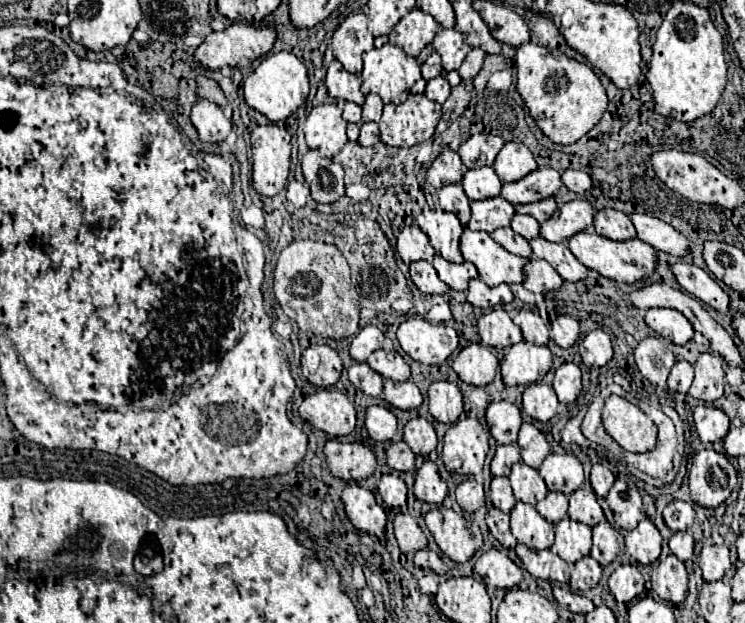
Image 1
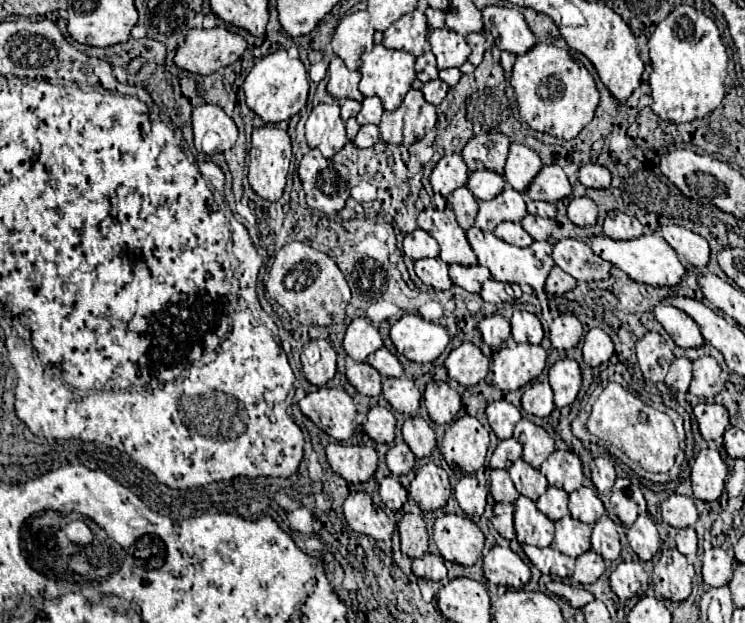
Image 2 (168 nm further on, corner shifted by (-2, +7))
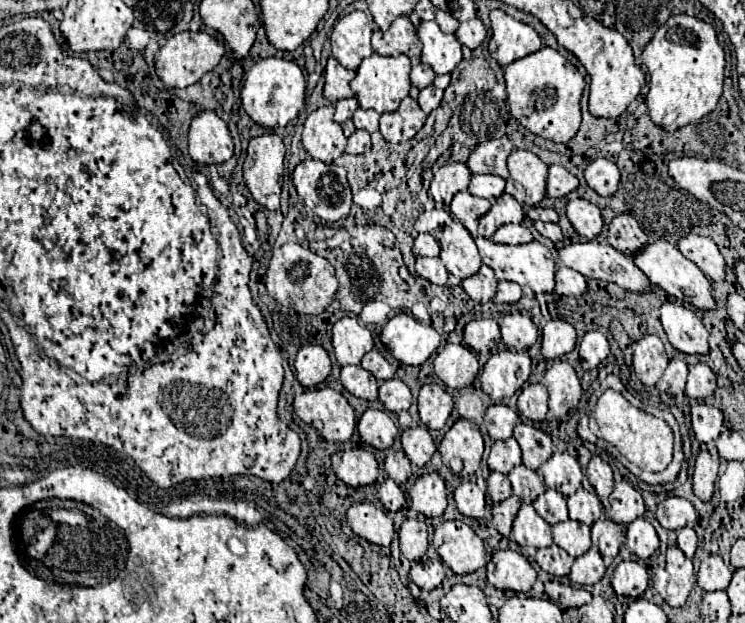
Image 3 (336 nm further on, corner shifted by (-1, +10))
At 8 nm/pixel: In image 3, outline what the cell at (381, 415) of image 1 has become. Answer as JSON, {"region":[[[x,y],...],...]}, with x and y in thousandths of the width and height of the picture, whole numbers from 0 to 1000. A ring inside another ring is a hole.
{"region":[[[509,655],[490,658],[487,668],[482,671],[479,690],[482,690],[482,700],[487,709],[493,709],[509,722],[525,719],[528,706],[536,700],[536,690],[533,690],[530,677],[525,674],[525,668]]]}

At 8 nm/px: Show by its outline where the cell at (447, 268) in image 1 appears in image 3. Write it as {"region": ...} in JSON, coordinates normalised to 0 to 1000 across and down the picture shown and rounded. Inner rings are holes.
{"region":[[[646,427],[646,433],[624,449],[619,449],[621,465],[640,485],[656,485],[664,475],[664,459],[667,459],[667,446],[662,440],[662,433],[656,427]]]}

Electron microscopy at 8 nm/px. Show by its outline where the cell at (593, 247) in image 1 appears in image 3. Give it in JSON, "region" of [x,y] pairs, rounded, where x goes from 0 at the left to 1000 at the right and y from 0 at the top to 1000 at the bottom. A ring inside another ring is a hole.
{"region":[[[877,385],[871,392],[866,392],[858,404],[852,404],[847,411],[850,424],[871,446],[874,456],[890,462],[898,475],[909,478],[909,482],[917,482],[917,485],[925,485],[936,494],[949,494],[954,498],[960,491],[960,482],[957,482],[957,462],[954,462],[954,453],[952,446],[928,421],[922,417],[911,401],[909,395],[898,392],[895,385]]]}

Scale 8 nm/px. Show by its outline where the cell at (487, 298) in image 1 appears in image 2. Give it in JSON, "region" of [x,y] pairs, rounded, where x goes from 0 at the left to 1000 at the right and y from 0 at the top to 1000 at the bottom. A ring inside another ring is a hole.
{"region":[[[655,448],[650,457],[647,457],[647,467],[644,467],[644,477],[655,486],[677,486],[677,483],[687,483],[687,480],[695,480],[701,470],[698,470],[698,461],[695,457],[682,457],[682,454],[671,454],[671,451],[663,451],[663,448]]]}

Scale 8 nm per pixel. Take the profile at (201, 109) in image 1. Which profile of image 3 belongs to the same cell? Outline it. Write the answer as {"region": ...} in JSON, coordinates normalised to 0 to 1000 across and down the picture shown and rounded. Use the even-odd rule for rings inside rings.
{"region":[[[267,180],[254,205],[254,247],[264,263],[299,263],[313,250],[305,199],[286,180]]]}

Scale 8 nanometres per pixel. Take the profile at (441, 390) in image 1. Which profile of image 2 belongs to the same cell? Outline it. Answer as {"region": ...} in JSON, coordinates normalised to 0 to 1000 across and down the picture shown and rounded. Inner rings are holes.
{"region":[[[580,612],[572,618],[569,628],[569,650],[574,657],[577,673],[585,682],[601,682],[609,676],[612,663],[617,660],[617,634],[601,621],[601,615]]]}

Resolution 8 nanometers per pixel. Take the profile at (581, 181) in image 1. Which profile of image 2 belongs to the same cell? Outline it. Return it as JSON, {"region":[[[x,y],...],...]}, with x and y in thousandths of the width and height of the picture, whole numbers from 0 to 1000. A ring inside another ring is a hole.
{"region":[[[789,262],[789,265],[779,268],[776,291],[787,300],[795,300],[795,303],[816,303],[819,291],[821,291],[821,278],[808,265]]]}

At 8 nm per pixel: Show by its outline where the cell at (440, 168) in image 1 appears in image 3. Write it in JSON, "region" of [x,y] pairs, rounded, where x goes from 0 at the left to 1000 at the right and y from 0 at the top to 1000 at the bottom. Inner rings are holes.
{"region":[[[619,260],[597,263],[597,266],[584,273],[576,311],[581,315],[581,321],[587,327],[592,327],[592,334],[600,334],[605,318],[613,308],[627,305],[630,286],[632,286],[632,276],[630,276],[630,270],[624,263],[619,263]]]}

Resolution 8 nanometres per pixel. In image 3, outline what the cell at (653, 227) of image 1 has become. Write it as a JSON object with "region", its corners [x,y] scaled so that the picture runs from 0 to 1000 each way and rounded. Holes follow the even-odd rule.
{"region":[[[919,376],[917,382],[911,382],[909,398],[922,417],[933,421],[946,443],[952,443],[954,449],[973,449],[970,411],[954,382],[938,376]]]}

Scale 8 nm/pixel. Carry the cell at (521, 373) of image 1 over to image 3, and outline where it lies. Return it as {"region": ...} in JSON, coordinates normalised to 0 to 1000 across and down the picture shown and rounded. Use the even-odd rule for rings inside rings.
{"region":[[[672,562],[648,587],[646,623],[662,642],[689,636],[713,604],[713,575],[707,565]]]}

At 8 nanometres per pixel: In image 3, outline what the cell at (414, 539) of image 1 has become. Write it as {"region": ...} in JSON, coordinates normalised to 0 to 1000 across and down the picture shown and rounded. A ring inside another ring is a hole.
{"region":[[[544,831],[536,848],[536,873],[541,892],[562,899],[573,886],[573,844],[562,831]]]}

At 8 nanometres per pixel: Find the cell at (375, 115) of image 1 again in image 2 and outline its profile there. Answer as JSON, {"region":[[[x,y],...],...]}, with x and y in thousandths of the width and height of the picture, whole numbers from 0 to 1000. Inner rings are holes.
{"region":[[[491,156],[491,159],[486,162],[486,178],[478,185],[478,194],[481,194],[483,201],[494,201],[494,197],[507,201],[513,181],[515,181],[515,175],[513,175],[510,159],[507,159],[507,156]]]}

